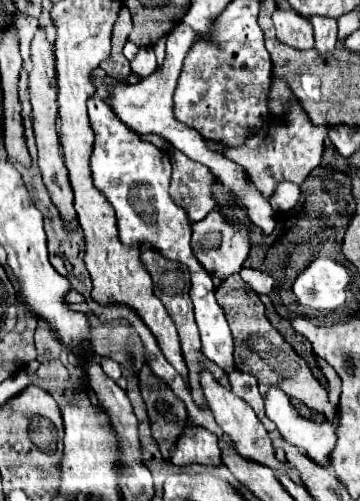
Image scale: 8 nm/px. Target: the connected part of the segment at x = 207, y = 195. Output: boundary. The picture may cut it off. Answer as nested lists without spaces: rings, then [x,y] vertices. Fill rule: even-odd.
[[[172,150],[172,184],[170,194],[172,198],[186,208],[192,222],[204,220],[206,214],[216,208],[216,200],[212,198],[212,186],[216,176],[204,166],[190,158],[186,158],[182,152]]]

